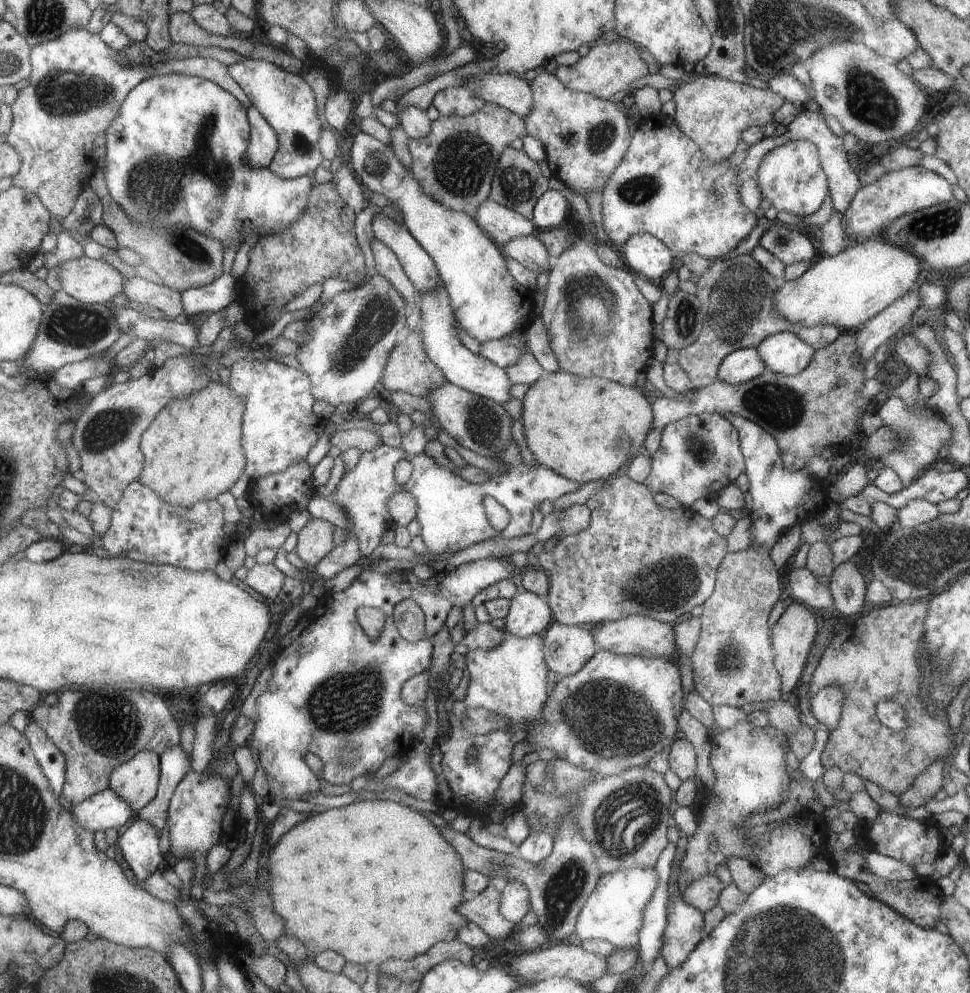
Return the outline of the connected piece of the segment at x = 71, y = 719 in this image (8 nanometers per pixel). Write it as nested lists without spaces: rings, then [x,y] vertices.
[[[112,686],[93,688],[65,688],[57,693],[58,702],[55,705],[46,703],[36,705],[30,713],[30,720],[41,725],[64,753],[66,768],[63,791],[60,796],[67,806],[74,806],[92,795],[105,791],[109,788],[109,776],[116,770],[118,765],[128,762],[140,751],[154,751],[158,756],[175,747],[180,742],[180,728],[174,720],[168,706],[162,702],[160,694],[152,694],[146,690],[115,689]]]

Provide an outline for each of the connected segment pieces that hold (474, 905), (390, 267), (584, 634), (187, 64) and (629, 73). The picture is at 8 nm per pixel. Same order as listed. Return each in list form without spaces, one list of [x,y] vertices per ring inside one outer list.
[[[492,883],[476,898],[464,901],[459,909],[462,916],[469,922],[480,925],[492,940],[508,939],[519,928],[500,911],[501,896],[501,889]]]
[[[372,242],[371,249],[378,273],[394,284],[397,291],[408,302],[410,310],[413,309],[419,304],[418,298],[420,296],[416,292],[417,288],[414,286],[414,283],[411,282],[406,272],[404,272],[398,257],[384,243]]]
[[[554,623],[542,634],[545,663],[562,677],[580,671],[594,655],[594,637],[586,626]]]
[[[77,26],[68,27],[66,32],[58,38],[31,47],[31,75],[28,78],[30,84],[21,89],[12,105],[13,126],[7,135],[7,142],[14,145],[23,160],[21,170],[13,176],[12,186],[35,194],[59,222],[72,212],[74,202],[86,184],[86,178],[95,174],[96,162],[90,156],[94,138],[100,132],[104,133],[104,130],[109,128],[113,120],[117,118],[121,104],[125,102],[126,97],[137,84],[156,75],[177,74],[202,77],[214,81],[214,84],[231,93],[244,107],[249,109],[253,105],[244,90],[233,79],[227,65],[216,59],[203,57],[167,59],[165,56],[163,63],[160,64],[147,63],[144,61],[146,57],[147,55],[144,55],[140,61],[128,62],[119,51],[106,44],[98,33],[92,33],[86,27]]]
[[[618,38],[612,42],[602,42],[590,46],[588,54],[580,57],[572,66],[560,65],[556,70],[566,88],[579,93],[588,93],[599,99],[612,99],[618,92],[628,93],[632,89],[632,82],[640,76],[650,74],[649,64],[642,60],[636,46],[626,44],[628,40]]]

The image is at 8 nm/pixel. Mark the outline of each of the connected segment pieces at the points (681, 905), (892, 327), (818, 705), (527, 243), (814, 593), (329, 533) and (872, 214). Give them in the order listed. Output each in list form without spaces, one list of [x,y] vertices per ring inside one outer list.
[[[677,890],[673,905],[668,909],[661,948],[661,955],[669,968],[679,967],[704,937],[703,912],[684,901]]]
[[[918,288],[895,300],[884,311],[873,316],[857,334],[859,357],[866,362],[878,346],[905,332],[910,326],[914,310],[923,306]]]
[[[830,685],[822,688],[821,691],[812,697],[810,710],[819,720],[820,724],[826,725],[831,733],[838,728],[841,712],[844,707],[844,692],[840,685]]]
[[[533,234],[509,240],[502,245],[502,252],[538,274],[541,270],[548,271],[553,266],[554,260],[547,248]]]
[[[808,567],[795,568],[788,573],[788,588],[792,596],[807,607],[822,611],[822,608],[830,610],[834,601],[832,593],[810,572]]]
[[[312,517],[306,523],[306,526],[300,532],[297,532],[298,544],[295,552],[311,569],[325,560],[328,554],[332,552],[336,546],[335,535],[336,527],[330,521]]]
[[[918,166],[888,171],[876,182],[863,185],[856,192],[848,210],[844,213],[848,223],[845,235],[852,234],[855,240],[870,239],[872,235],[883,234],[889,224],[902,215],[933,207],[938,203],[947,203],[952,199],[954,195],[952,195],[950,181],[930,169]]]

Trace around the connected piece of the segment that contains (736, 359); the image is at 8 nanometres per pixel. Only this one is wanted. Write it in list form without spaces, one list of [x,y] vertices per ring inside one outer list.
[[[736,349],[727,354],[717,368],[718,381],[729,385],[741,385],[756,379],[766,370],[765,361],[757,349]]]

